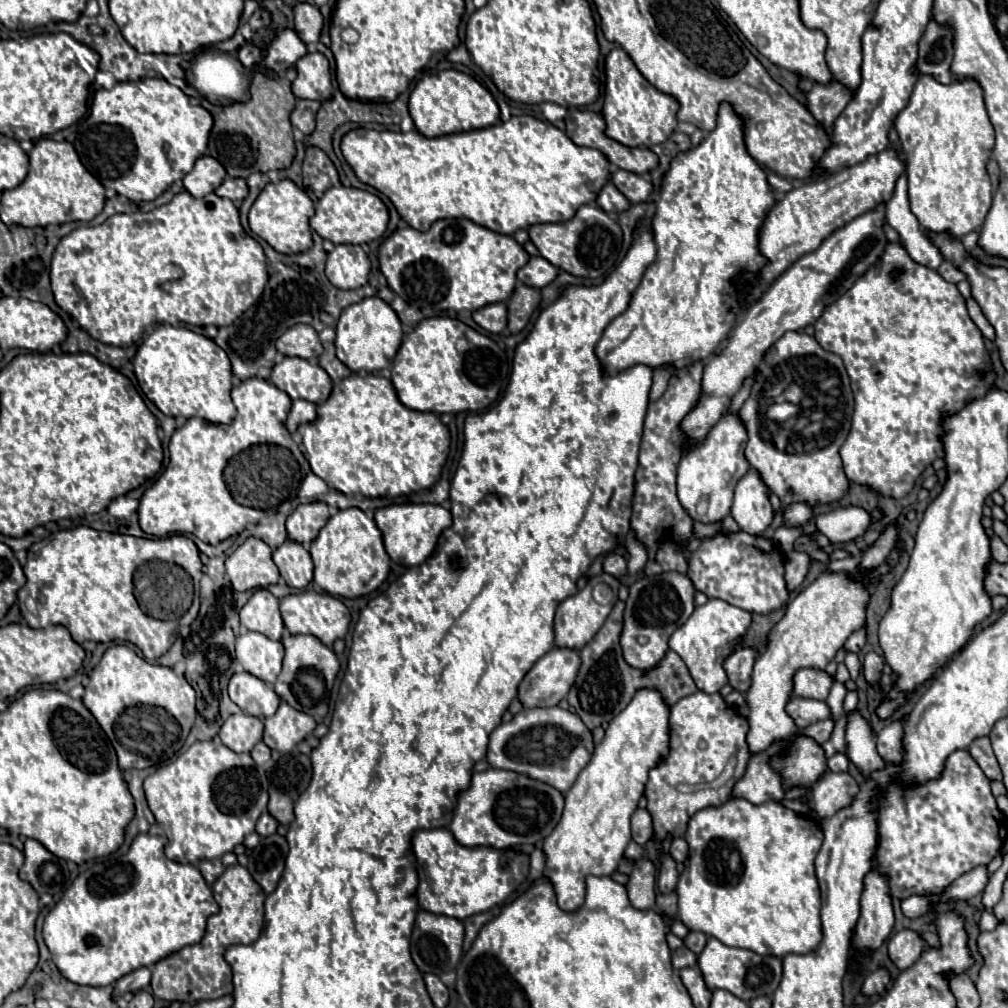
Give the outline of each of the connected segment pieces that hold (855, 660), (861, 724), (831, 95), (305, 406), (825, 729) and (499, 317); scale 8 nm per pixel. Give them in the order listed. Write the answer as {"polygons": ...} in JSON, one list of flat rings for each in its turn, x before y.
{"polygons":[[[852,652,847,653,844,659,844,664,849,671,850,678,855,681,859,676,862,667,858,654]],[[857,711,849,715,845,739,849,747,847,749,849,761,853,761,863,771,865,777,869,777,873,771,883,767,883,759,875,751,875,733]],[[833,81,829,85,815,85,813,91,807,95,805,105,819,125,831,127,849,101,851,93]],[[297,399,297,401,293,401,293,407,291,407,291,411,289,411,289,417,287,417,287,421,285,421,285,425,287,425,287,429,289,429,289,433,293,435,293,437,297,437,295,433,297,433,297,425,301,425,301,423,309,423,309,421,313,421,317,415,315,415,315,403,309,403,309,401,303,401,303,399]],[[827,717,827,719,821,719,821,721,811,723,809,727,801,729,801,735,805,735,805,737,813,739,815,743,823,745,825,741,829,741,829,737,831,737,831,733,833,733,833,727,835,727,833,717]],[[491,303,473,313,473,321,489,333,501,333,507,327,505,303]]]}

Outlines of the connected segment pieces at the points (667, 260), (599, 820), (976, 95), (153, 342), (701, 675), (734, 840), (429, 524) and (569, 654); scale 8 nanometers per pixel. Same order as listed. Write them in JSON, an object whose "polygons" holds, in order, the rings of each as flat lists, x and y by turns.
{"polygons":[[[723,103,717,127,709,133,709,137,695,149,679,153,665,175,657,211,651,221,657,259,647,267,629,307,607,325,595,349,609,375,615,375,635,363,645,363,649,367,673,363,681,369,695,359,709,359,717,351,721,341,729,337,739,309,739,293,735,291,733,277,743,269,757,271,765,263,757,249,757,231,771,205,775,205,775,197,765,171,745,149,743,121,727,103]],[[659,689,635,691,629,705,609,721,603,741,595,745,589,763,565,793,561,821,543,845,547,855,543,873,551,879,561,909,575,911,583,905,587,875,601,877,617,871,617,863,631,841,629,819,643,797,647,775,669,755,669,711,671,707]],[[919,75,907,107,895,119,895,129,899,133,901,151,905,155,909,205,919,225,931,233,947,233,951,239,961,239,971,231,979,231,993,201,993,189,985,171,985,163,995,141,981,87,971,79,941,85,929,75]],[[159,325,145,337,133,357,135,377,147,399,173,417,199,417,209,423,231,423,235,405,231,401,231,363,227,353,211,339,185,327]],[[709,599,705,605,695,607,693,615,681,625,669,639,669,649,675,651,687,665,691,677,699,691,705,693,719,693,719,689,727,683,727,675,723,671,723,659,731,653,735,641,747,631,751,625,751,613,729,605,721,599]],[[735,797,721,807,709,807,693,815,687,825,685,841,689,843,689,859,677,883,677,897,679,919,691,931,701,931,731,947,743,947,773,957,809,953,821,943,821,897,813,859,821,847,823,831,815,819,799,817,775,799,753,805,747,799]],[[401,503,401,505,389,505,377,509,375,523,383,533,383,541,389,557,399,565,413,567,413,565,421,565,433,553,433,547,437,545,441,531,447,529,451,523,451,513,445,507,433,503]],[[553,647,525,675,519,685,523,707,553,707,567,697,581,667,577,649]]]}

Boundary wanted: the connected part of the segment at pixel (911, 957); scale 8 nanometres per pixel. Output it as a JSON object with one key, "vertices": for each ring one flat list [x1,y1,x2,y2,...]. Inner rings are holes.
{"vertices":[[903,929,889,941,889,959,897,965,897,969,907,969,919,959,923,947,925,943,919,939,917,931]]}

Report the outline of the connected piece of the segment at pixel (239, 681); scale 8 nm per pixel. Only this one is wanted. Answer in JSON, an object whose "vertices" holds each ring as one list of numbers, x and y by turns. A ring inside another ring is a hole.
{"vertices":[[247,671,235,673,229,681,229,697,245,713,255,717,271,717,279,707,279,697,271,685,249,675]]}

